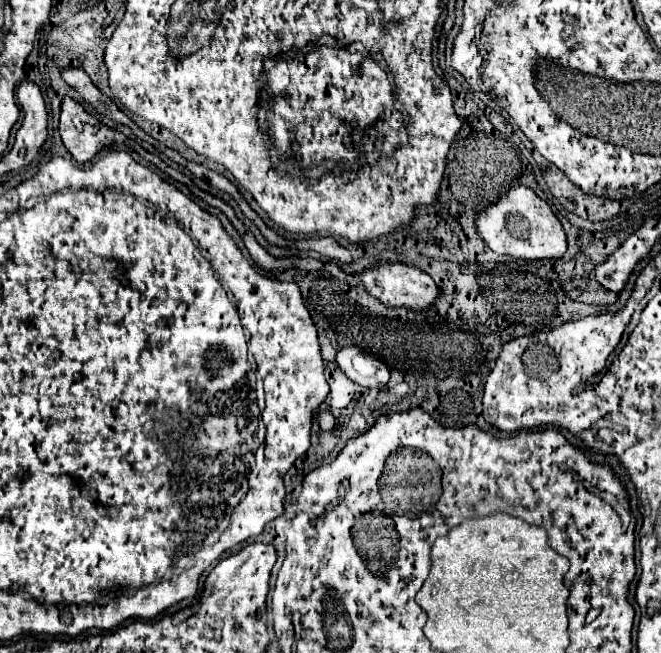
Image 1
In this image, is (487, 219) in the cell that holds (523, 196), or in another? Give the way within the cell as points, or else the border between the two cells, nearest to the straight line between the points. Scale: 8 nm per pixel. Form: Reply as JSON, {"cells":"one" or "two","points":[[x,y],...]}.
{"cells":"one","points":[[505,206]]}

